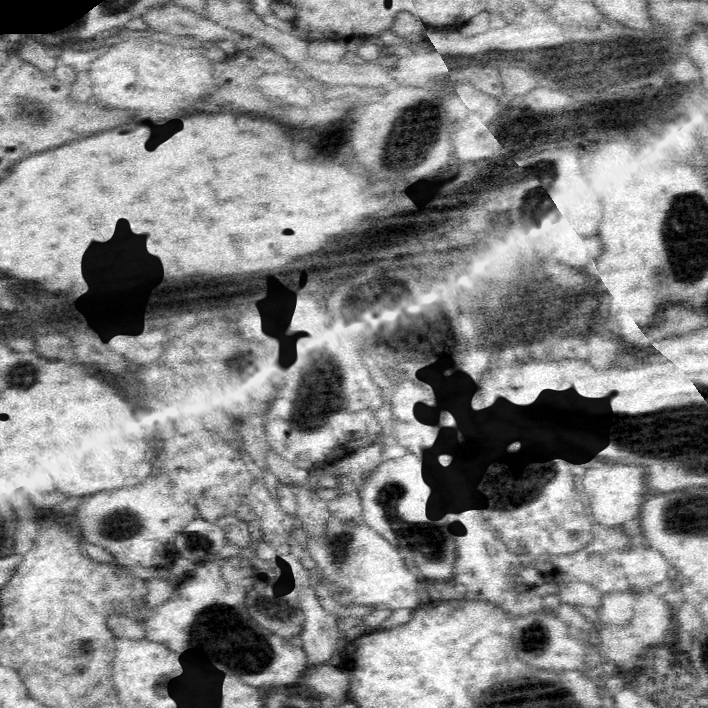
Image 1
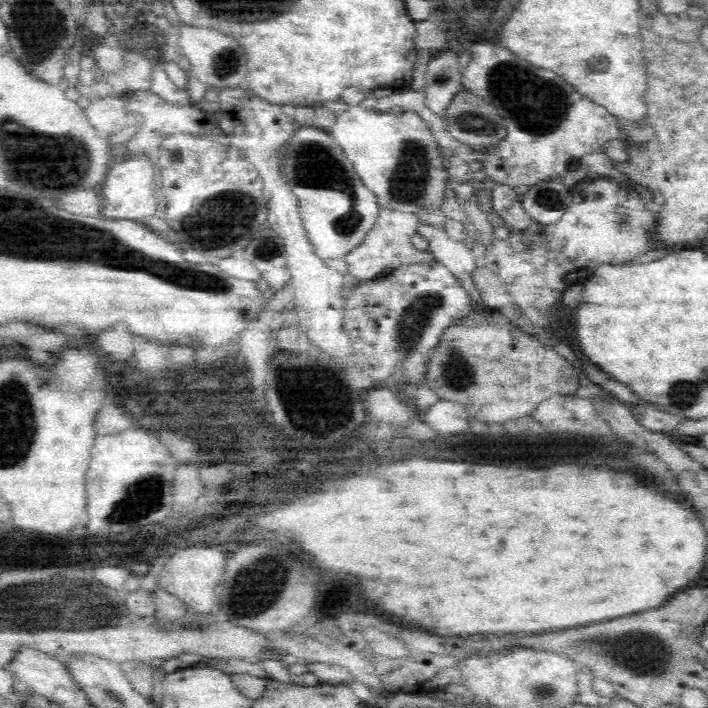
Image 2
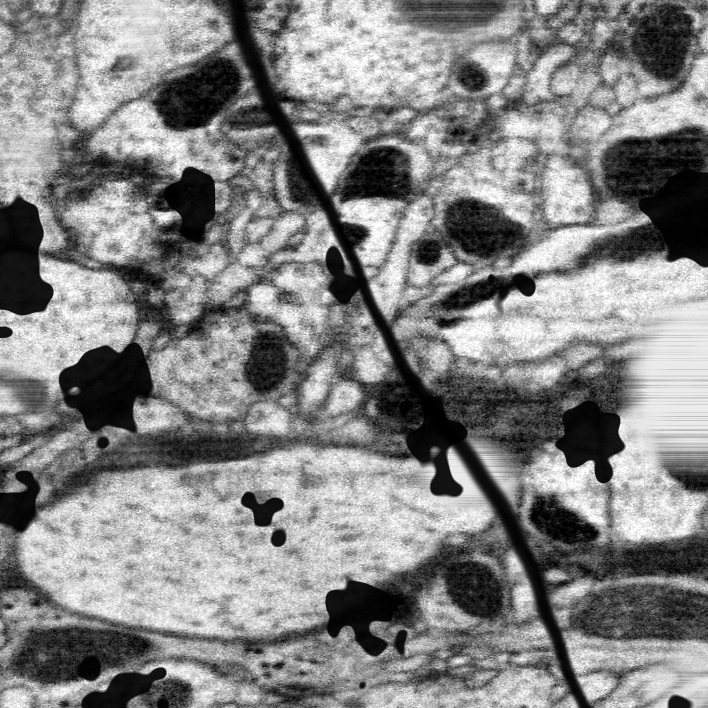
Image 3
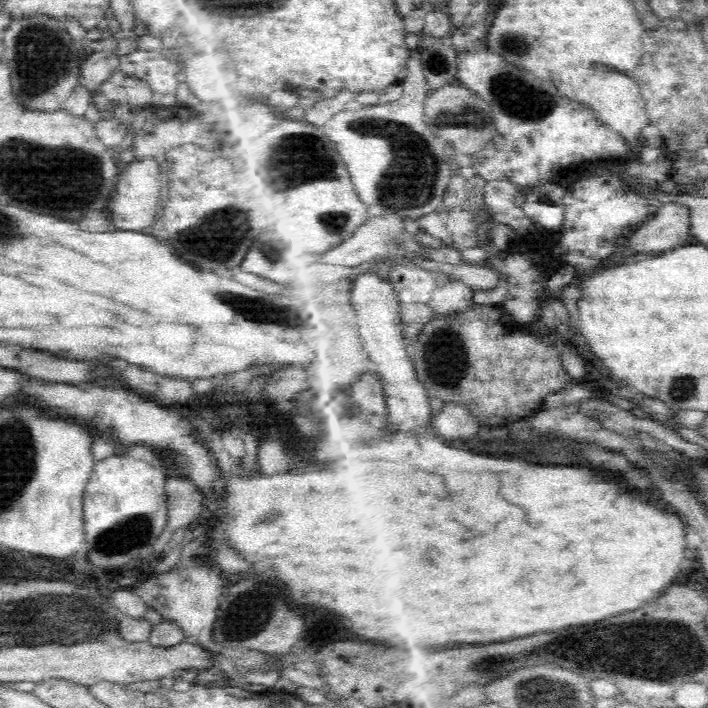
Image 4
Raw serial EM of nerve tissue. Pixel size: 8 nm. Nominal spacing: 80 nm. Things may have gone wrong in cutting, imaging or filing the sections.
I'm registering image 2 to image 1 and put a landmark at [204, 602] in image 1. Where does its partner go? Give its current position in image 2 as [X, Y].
[550, 136]

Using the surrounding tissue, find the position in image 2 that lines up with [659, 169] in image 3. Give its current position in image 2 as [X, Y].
[40, 166]

